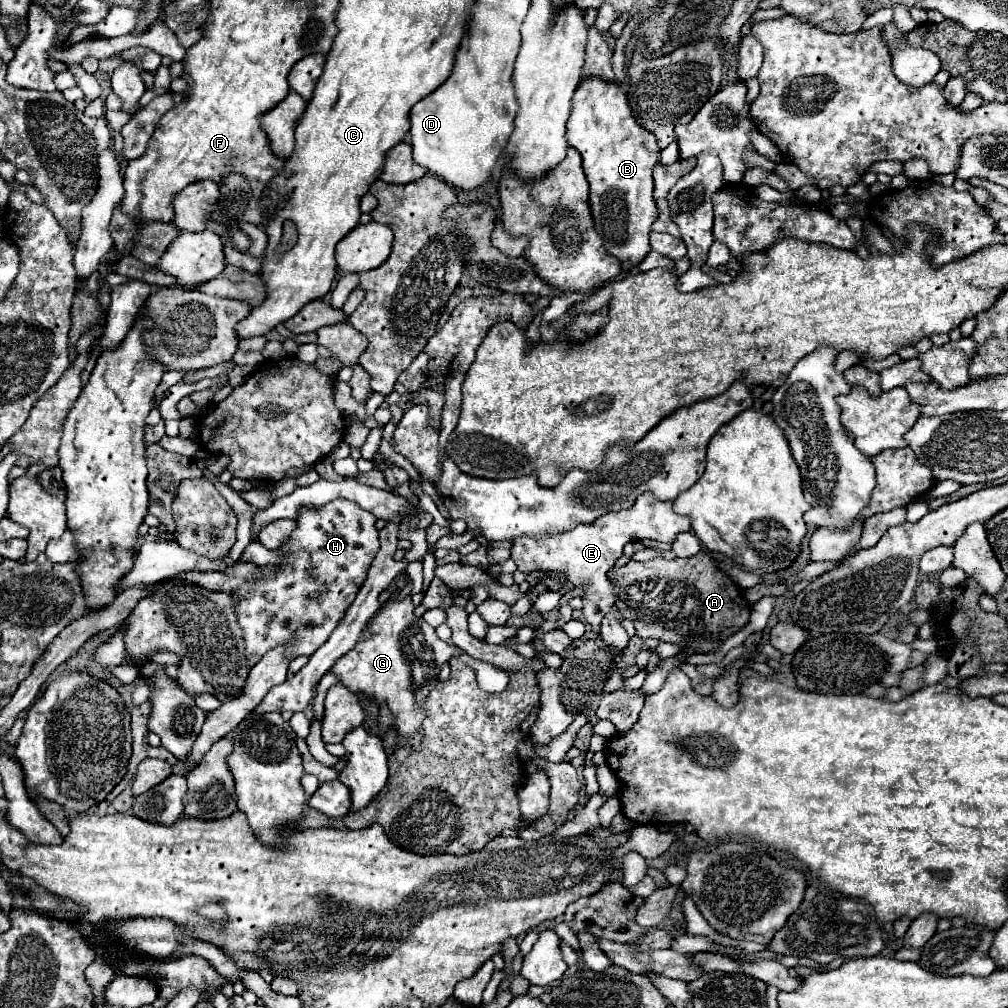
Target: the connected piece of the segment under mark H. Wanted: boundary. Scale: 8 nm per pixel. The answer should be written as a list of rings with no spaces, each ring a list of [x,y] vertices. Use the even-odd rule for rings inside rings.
[[[333,499],[321,509],[301,509],[293,535],[279,549],[283,555],[279,563],[261,569],[267,577],[257,577],[257,581],[249,581],[249,585],[241,585],[241,589],[233,589],[231,593],[237,621],[243,629],[249,667],[277,645],[289,645],[287,659],[295,659],[301,655],[311,657],[327,641],[353,603],[379,551],[375,521],[375,515],[349,499]],[[317,589],[325,589],[325,593],[315,599],[313,593]]]

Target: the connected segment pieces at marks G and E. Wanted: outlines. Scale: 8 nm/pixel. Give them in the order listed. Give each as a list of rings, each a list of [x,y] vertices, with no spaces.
[[[395,591],[389,601],[381,605],[379,613],[367,621],[365,629],[361,631],[361,641],[357,641],[357,645],[349,653],[345,653],[345,657],[341,657],[341,661],[337,661],[333,669],[329,669],[351,691],[373,697],[373,701],[377,703],[387,703],[393,715],[395,731],[407,737],[413,737],[421,727],[423,713],[419,711],[419,705],[435,687],[435,677],[441,665],[454,656],[459,657],[475,671],[477,683],[483,691],[503,693],[509,685],[509,675],[505,669],[491,663],[483,663],[470,657],[459,647],[441,641],[435,635],[435,629],[425,623],[423,617],[417,619],[413,615],[413,609],[415,605],[411,601],[411,595],[399,599]]]
[[[643,493],[637,497],[631,509],[607,513],[595,519],[591,525],[577,525],[575,529],[559,535],[549,535],[545,539],[519,537],[513,539],[511,559],[517,563],[517,569],[523,573],[531,573],[535,569],[553,569],[567,575],[567,581],[573,587],[583,587],[583,617],[591,625],[595,635],[600,634],[601,619],[613,607],[613,585],[607,579],[607,571],[621,557],[621,551],[627,543],[635,543],[641,539],[673,543],[675,537],[683,531],[691,529],[689,517],[677,515],[673,511],[673,501],[657,501],[651,493]]]

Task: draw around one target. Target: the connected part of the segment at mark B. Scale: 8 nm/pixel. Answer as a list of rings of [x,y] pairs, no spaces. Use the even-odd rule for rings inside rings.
[[[585,79],[577,87],[571,103],[571,115],[567,121],[567,143],[583,159],[583,171],[589,181],[589,207],[597,233],[603,239],[603,245],[609,255],[617,257],[623,265],[623,273],[635,269],[651,251],[649,233],[651,225],[657,219],[657,207],[653,199],[653,167],[659,161],[659,147],[653,133],[645,131],[633,119],[629,109],[627,95],[617,83],[605,83],[599,79]]]

